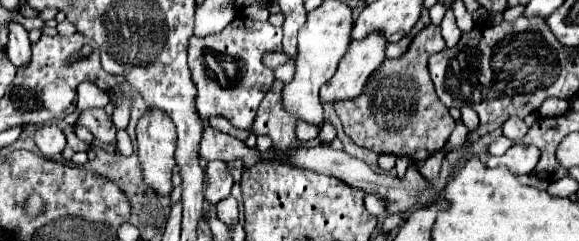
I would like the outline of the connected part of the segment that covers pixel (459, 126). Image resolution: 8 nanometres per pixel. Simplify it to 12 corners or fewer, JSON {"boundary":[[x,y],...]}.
{"boundary":[[461,120],[449,137],[453,149],[465,144],[468,128]]}

